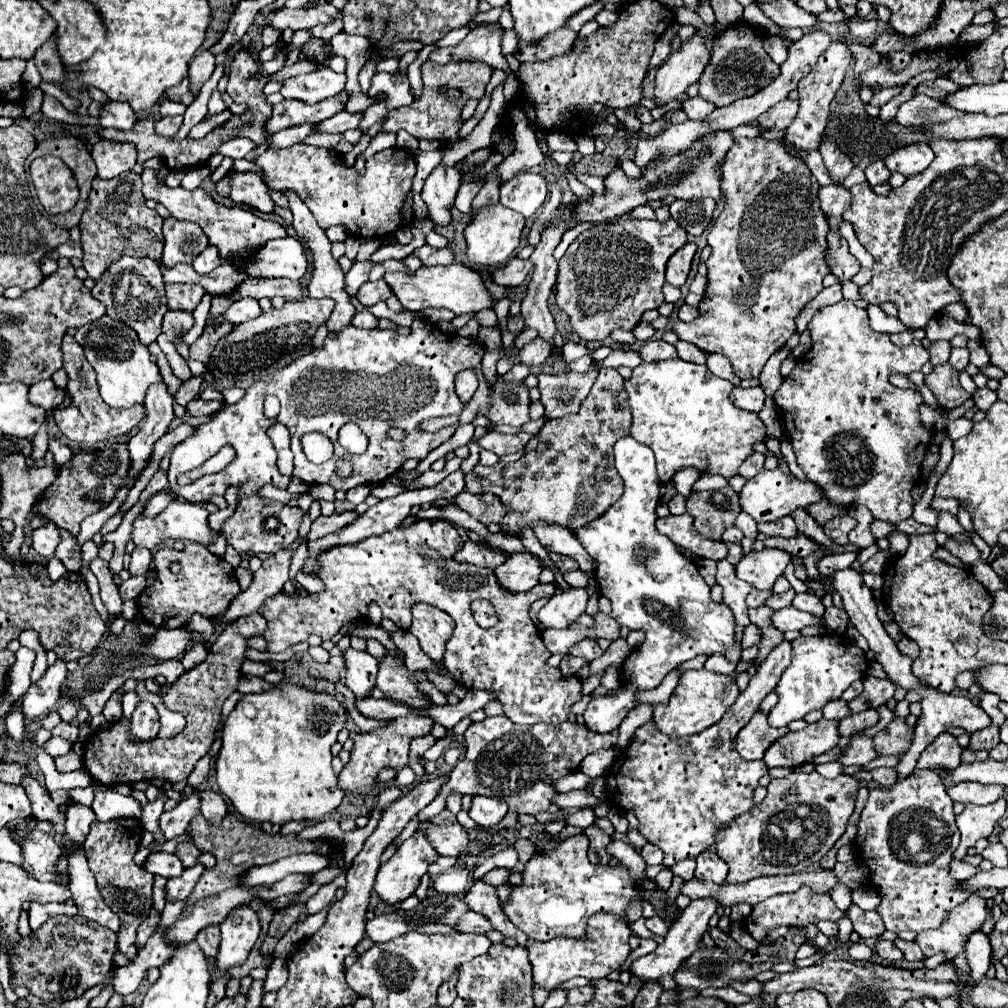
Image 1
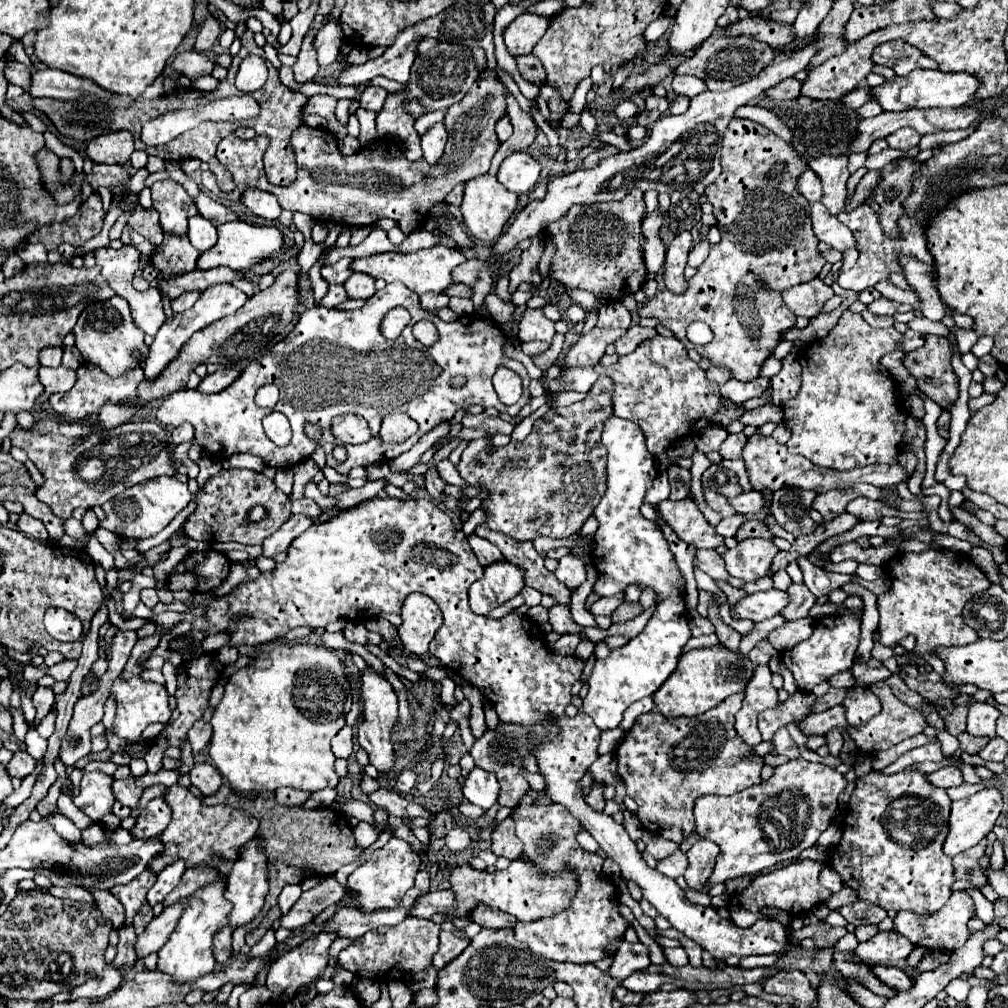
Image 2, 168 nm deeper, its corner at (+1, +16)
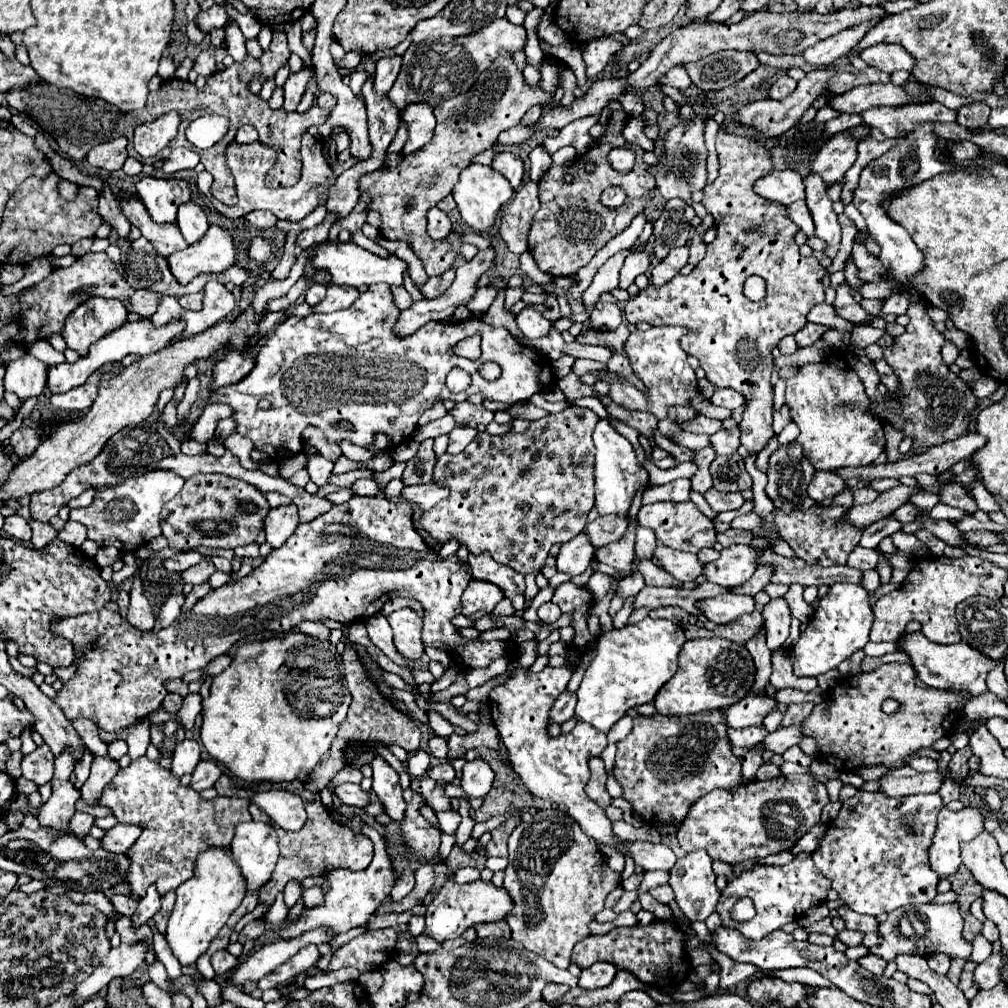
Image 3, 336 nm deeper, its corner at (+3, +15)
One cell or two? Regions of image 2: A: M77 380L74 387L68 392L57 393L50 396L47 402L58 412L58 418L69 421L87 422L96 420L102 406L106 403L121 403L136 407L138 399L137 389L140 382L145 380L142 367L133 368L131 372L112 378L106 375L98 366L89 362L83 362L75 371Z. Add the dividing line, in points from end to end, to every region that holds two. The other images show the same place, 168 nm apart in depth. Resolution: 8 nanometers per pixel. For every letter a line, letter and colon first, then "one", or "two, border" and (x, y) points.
A: one

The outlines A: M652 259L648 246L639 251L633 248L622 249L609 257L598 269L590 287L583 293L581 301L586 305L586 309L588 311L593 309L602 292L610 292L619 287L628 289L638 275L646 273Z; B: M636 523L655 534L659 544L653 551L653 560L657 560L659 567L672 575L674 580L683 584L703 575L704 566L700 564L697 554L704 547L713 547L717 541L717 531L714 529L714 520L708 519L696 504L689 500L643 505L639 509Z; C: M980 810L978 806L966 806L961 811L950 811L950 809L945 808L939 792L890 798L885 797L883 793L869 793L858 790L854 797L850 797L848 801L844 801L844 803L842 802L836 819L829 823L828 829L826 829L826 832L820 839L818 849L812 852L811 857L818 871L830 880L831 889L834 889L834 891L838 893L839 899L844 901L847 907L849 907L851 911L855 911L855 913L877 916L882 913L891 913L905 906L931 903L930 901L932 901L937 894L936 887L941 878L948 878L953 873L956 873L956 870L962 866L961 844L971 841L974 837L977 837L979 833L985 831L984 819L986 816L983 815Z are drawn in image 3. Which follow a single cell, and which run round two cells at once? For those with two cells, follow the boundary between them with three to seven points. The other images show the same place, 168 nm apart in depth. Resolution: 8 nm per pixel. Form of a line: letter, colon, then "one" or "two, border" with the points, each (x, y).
A: two, border (630, 249), (618, 273), (618, 287)
B: two, border (659, 544), (678, 550), (696, 554)
C: two, border (944, 808), (937, 813), (931, 843), (927, 849), (928, 864), (940, 878)

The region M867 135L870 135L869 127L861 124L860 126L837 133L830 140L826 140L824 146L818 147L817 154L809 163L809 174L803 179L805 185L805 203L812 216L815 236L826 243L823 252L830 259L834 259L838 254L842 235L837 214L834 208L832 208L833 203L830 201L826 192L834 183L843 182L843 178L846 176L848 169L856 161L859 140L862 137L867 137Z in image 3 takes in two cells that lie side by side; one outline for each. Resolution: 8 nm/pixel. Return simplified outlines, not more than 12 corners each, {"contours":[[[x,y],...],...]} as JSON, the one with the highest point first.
{"contours":[[[861,124],[826,140],[809,174],[827,188],[843,182],[856,161]],[[819,175],[803,179],[814,233],[834,259],[841,226],[827,185]]]}

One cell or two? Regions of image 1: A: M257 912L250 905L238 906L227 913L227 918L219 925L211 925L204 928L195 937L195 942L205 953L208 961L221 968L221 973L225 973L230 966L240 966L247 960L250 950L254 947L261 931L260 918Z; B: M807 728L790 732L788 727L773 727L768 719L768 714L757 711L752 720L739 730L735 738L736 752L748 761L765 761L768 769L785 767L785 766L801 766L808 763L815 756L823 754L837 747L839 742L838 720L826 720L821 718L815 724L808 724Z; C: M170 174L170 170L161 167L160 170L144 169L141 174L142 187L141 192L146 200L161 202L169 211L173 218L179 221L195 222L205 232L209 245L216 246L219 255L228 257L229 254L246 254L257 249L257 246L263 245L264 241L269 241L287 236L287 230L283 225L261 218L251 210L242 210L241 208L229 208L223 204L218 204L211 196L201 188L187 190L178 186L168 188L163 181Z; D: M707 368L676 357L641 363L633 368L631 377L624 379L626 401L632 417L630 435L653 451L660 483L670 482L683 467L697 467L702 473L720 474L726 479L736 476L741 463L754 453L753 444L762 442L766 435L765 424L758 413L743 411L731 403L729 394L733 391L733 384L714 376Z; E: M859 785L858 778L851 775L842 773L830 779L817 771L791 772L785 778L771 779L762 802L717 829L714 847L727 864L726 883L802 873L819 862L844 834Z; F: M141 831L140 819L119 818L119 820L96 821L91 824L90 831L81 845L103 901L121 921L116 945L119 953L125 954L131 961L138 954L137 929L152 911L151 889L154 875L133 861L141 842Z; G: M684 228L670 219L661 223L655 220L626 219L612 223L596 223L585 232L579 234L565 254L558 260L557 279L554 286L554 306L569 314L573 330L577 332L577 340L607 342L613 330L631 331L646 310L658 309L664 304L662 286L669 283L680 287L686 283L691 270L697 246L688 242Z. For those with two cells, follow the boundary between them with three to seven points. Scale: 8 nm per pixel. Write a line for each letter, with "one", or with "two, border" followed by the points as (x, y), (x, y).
A: two, border (219, 925), (220, 941), (214, 962)
B: two, border (789, 731), (781, 735), (770, 745), (764, 752), (762, 760)
C: one
D: one
E: one
F: one
G: two, border (687, 242), (666, 262), (664, 270), (664, 280), (666, 282)

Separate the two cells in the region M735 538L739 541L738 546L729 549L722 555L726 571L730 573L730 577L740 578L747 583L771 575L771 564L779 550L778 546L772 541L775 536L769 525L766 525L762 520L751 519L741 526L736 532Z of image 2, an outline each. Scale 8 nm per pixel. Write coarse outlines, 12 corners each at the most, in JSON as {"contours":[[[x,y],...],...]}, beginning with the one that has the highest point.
{"contours":[[[751,519],[736,532],[746,538],[771,540],[772,529],[762,520]],[[746,538],[722,555],[730,577],[772,574],[772,539]]]}

